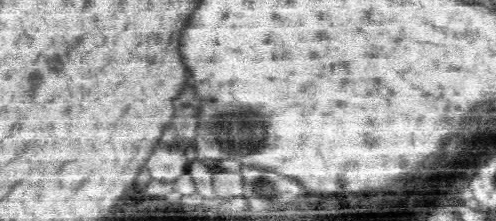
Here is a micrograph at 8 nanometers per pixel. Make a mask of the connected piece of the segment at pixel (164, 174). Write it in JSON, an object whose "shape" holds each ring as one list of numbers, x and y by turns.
{"shape":[[159,144,151,151,144,166,148,168,153,179,169,182,177,180,188,164,176,147]]}

